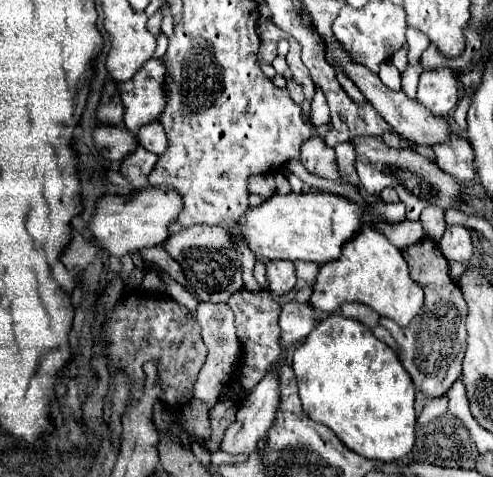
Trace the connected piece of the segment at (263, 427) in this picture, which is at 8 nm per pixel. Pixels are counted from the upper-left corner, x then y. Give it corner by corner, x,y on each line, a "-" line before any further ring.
273,369
271,373
267,373
261,383
245,397
245,401
239,405
237,409
237,417
235,421
227,427
225,431
225,437
221,441
221,447
227,451
227,453
245,453
245,455
251,455
251,451
257,447
257,443
261,439
267,437
267,431
271,429
273,425
273,419
277,415
277,409
279,409
279,403
281,403
281,381
279,381
279,373

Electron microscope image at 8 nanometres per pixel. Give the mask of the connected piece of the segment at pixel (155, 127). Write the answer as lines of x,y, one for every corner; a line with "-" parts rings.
157,121
153,125
145,125
145,129
139,129
137,137
141,137
141,147
149,149
151,153
163,155
165,147
167,147
167,135
163,125
159,125

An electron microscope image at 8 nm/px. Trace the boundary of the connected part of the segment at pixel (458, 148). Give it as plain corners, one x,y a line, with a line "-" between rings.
451,135
451,141
445,145
435,145
435,161
437,165
459,179
461,183
471,183
477,179
477,167
475,167
475,153
465,137

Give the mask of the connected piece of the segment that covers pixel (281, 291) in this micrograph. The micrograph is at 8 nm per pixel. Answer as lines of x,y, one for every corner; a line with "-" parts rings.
271,261
267,265
269,291
275,295
287,295
297,281
295,263
293,261

